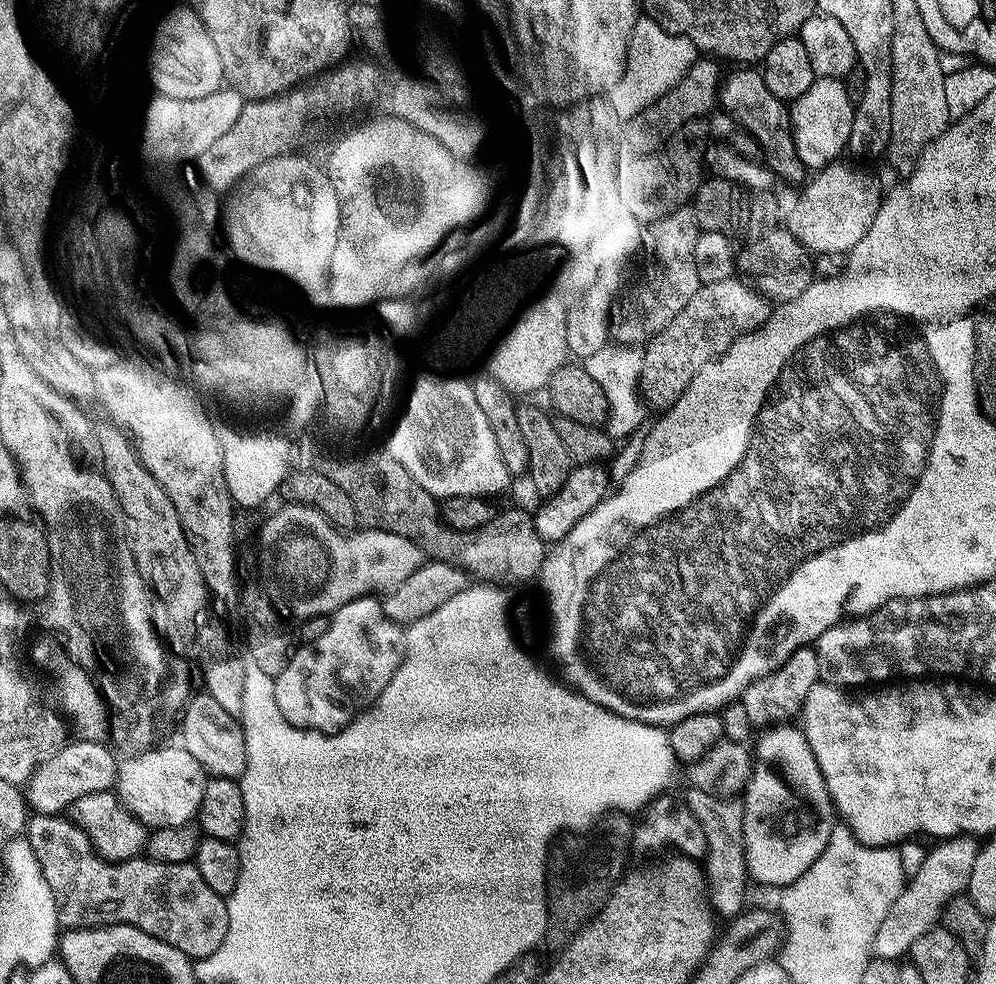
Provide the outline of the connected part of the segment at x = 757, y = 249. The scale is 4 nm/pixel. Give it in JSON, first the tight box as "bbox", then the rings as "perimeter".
{"bbox":[738,226,814,306],"perimeter":[[[784,226],[759,233],[752,239],[749,239],[747,241],[749,244],[744,249],[741,247],[738,252],[739,271],[745,272],[743,275],[750,281],[752,287],[768,297],[769,301],[780,306],[806,294],[814,279],[813,253],[804,248],[802,242]]]}

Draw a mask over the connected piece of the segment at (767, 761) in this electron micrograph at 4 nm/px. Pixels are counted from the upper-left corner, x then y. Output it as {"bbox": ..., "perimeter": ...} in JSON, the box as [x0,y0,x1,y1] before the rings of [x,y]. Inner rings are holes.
{"bbox":[742,722,838,884],"perimeter":[[[784,722],[779,726],[769,727],[760,736],[754,748],[752,775],[748,778],[748,786],[742,793],[744,805],[744,853],[748,863],[748,874],[753,881],[760,884],[793,884],[826,850],[826,842],[830,842],[832,828],[838,823],[838,813],[832,804],[830,794],[826,790],[826,782],[822,778],[822,770],[818,770],[818,762],[814,758],[814,750],[810,750],[810,742],[806,742],[803,731],[799,727]],[[780,776],[796,776],[796,792]]]}

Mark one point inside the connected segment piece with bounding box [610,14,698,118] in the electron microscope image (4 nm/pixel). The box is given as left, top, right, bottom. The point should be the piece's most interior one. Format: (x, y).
(657, 60)

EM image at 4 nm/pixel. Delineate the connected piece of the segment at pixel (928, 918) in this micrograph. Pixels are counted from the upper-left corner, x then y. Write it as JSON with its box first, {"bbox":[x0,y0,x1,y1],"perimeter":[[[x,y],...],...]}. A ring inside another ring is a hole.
{"bbox":[870,836,978,961],"perimeter":[[[954,836],[941,839],[937,844],[940,844],[937,848],[932,846],[927,849],[926,860],[918,874],[905,883],[902,894],[898,894],[894,906],[890,906],[890,914],[882,918],[882,926],[878,926],[878,934],[874,934],[870,949],[873,957],[895,961],[907,957],[914,942],[918,942],[926,930],[937,927],[945,904],[967,889],[978,851],[977,841],[968,836]]]}

